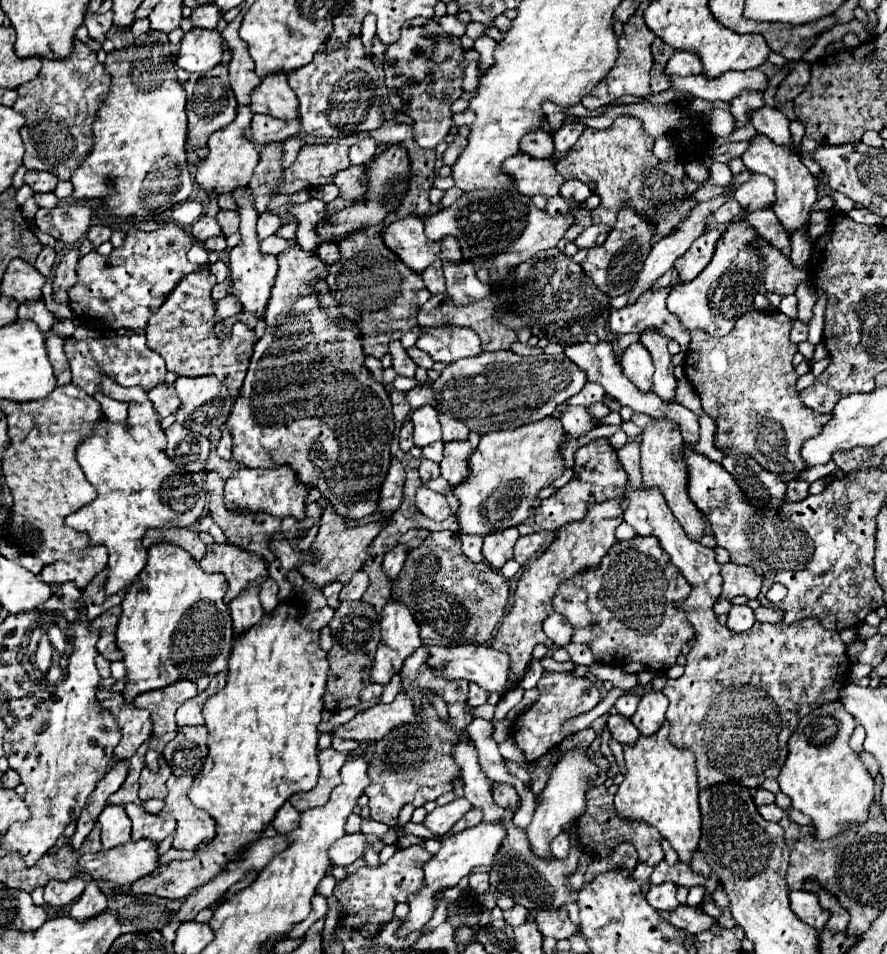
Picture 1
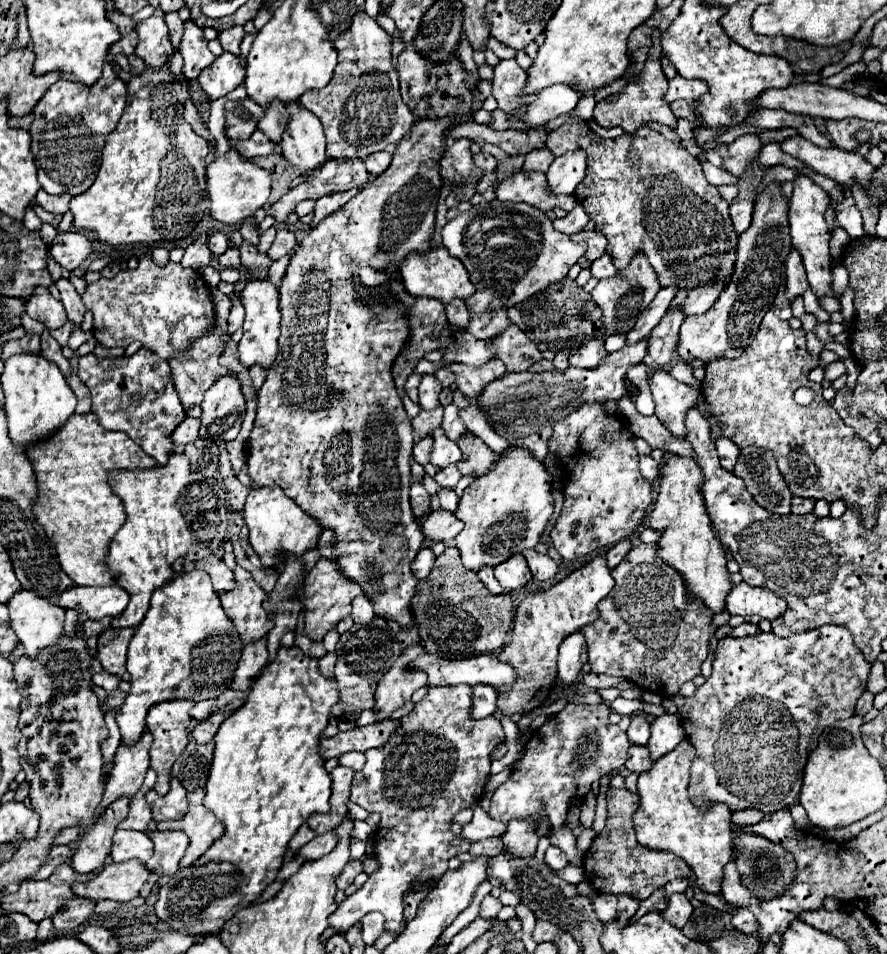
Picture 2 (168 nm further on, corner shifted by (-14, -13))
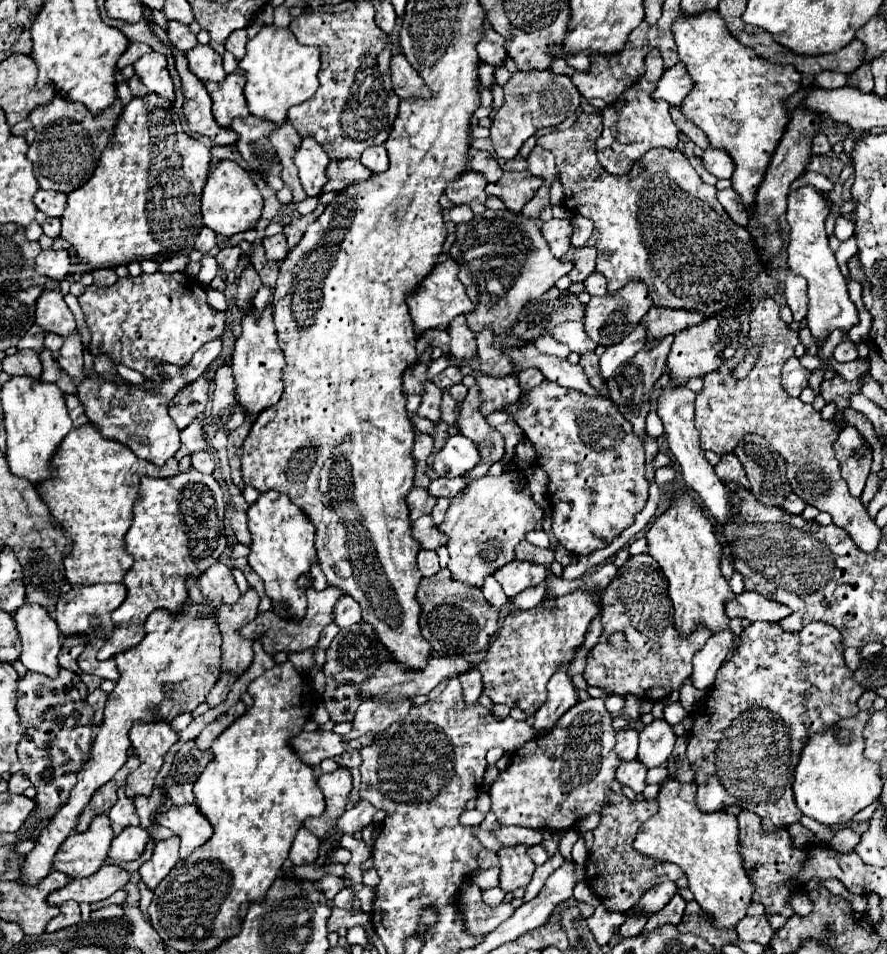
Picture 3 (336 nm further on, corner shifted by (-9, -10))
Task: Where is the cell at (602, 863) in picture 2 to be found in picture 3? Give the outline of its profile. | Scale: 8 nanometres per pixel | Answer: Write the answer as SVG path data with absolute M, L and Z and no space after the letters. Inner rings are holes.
M609 793L607 805L601 811L601 821L593 831L595 843L589 853L587 861L587 883L591 885L593 893L601 899L601 903L611 911L629 911L635 903L643 897L645 891L661 885L663 881L677 881L683 877L683 871L673 863L657 863L649 857L641 857L633 849L635 833L639 831L641 823L647 821L651 815L657 813L657 801L629 801L623 795Z

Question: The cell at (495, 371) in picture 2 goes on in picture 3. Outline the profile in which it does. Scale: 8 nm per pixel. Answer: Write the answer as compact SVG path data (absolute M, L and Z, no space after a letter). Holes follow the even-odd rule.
M477 375L477 385L481 387L481 413L487 417L495 411L503 411L503 407L509 407L519 401L521 389L517 385L517 379L513 375L507 377L487 377L487 375Z

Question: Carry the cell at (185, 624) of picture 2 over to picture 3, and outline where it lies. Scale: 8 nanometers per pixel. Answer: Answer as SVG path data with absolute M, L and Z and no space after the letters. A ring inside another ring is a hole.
M205 603L189 605L179 615L157 609L147 619L145 639L135 649L115 655L121 677L107 697L103 725L93 741L91 757L83 761L83 769L77 773L77 785L71 789L69 801L55 813L55 817L37 837L35 847L25 855L21 863L21 883L37 885L53 869L53 857L59 845L73 833L77 819L93 793L107 783L131 755L129 729L135 725L135 721L173 721L177 715L193 711L205 701L205 695L221 675L221 639L217 633L215 615L205 617L205 611Z

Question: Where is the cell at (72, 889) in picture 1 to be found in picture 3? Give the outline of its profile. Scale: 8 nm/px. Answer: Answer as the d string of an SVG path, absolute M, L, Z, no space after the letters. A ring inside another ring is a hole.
M67 901L61 905L61 913L49 921L47 925L47 933L53 933L53 931L59 931L59 929L65 929L65 927L71 927L71 925L77 925L81 921L81 913L79 913L79 903L75 901Z

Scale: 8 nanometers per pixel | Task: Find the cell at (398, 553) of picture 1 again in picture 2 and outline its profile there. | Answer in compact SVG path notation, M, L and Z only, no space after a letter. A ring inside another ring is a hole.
M424 548L424 550L420 550L420 552L416 554L416 560L412 562L412 574L414 574L418 580L426 578L428 572L430 572L430 568L432 568L432 564L434 564L434 554L432 554L430 548Z

